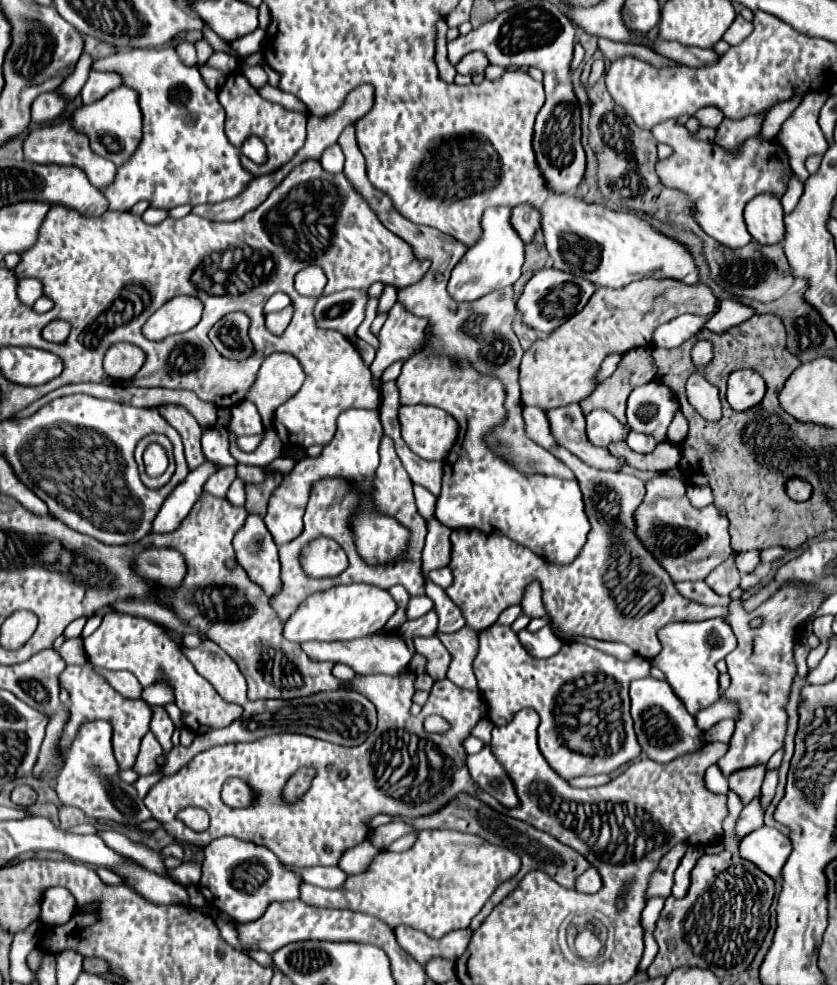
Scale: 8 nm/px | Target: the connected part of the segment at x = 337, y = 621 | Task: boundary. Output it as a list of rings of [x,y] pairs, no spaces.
[[[358,583],[351,585],[337,585],[311,595],[299,611],[291,615],[285,623],[285,639],[295,643],[305,641],[351,641],[373,635],[385,627],[389,617],[397,611],[397,603],[385,589],[369,584]]]

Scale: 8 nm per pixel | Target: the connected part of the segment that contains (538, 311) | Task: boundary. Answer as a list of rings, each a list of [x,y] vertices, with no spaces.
[[[541,269],[525,285],[523,295],[517,301],[517,309],[523,315],[523,323],[527,323],[531,329],[551,333],[557,327],[561,327],[569,317],[573,317],[577,311],[581,311],[593,293],[595,285],[583,277],[575,277],[559,269]]]

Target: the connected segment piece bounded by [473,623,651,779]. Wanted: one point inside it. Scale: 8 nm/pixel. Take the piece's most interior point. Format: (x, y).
(580, 694)

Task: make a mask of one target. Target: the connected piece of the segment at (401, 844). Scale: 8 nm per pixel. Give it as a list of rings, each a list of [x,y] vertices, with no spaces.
[[[405,835],[405,837],[397,839],[397,841],[393,841],[393,843],[389,845],[389,851],[395,851],[395,853],[401,853],[401,851],[407,851],[407,849],[411,849],[411,847],[413,847],[415,839],[417,839],[415,835]]]

